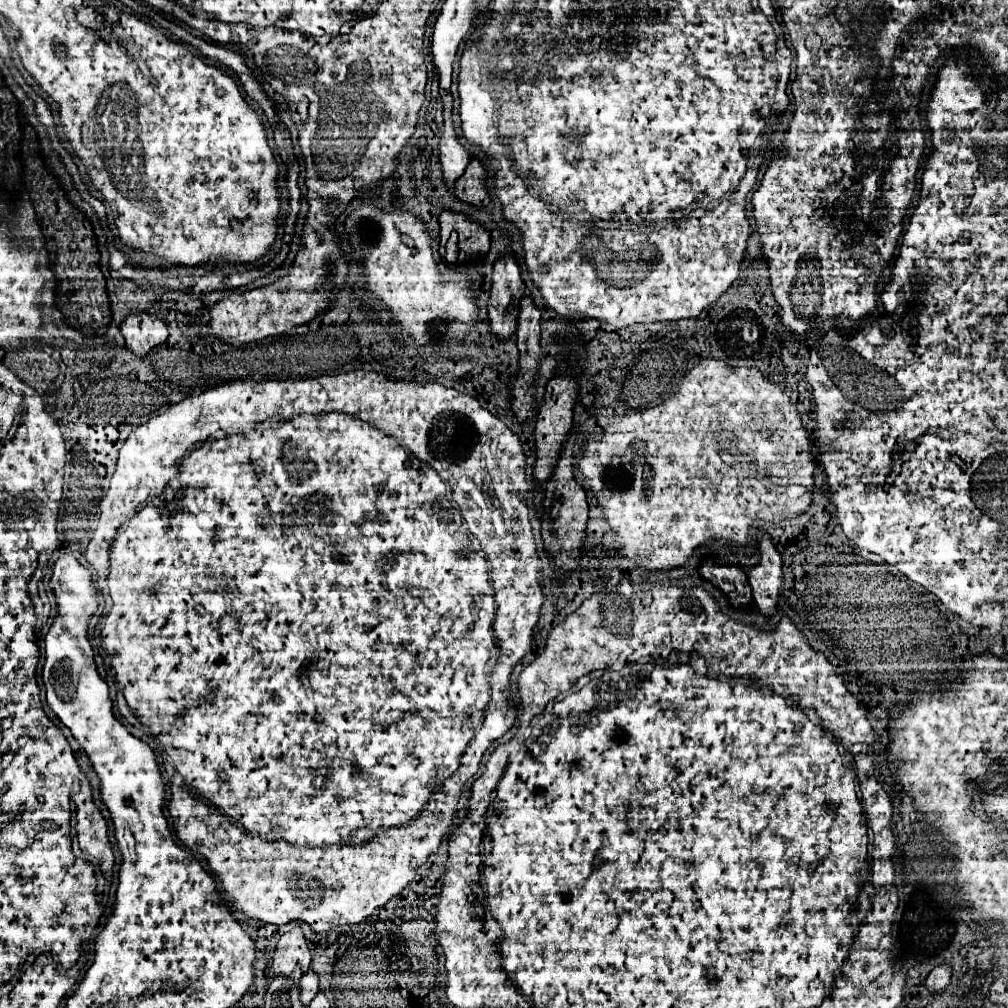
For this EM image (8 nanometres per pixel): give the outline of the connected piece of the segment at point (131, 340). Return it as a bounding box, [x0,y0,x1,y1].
[121,313,169,357]

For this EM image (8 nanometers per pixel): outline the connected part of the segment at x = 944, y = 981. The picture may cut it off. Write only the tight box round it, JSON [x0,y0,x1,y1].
[925,965,951,993]

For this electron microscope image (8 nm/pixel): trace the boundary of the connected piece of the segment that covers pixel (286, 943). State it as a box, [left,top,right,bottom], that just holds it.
[273,927,311,985]

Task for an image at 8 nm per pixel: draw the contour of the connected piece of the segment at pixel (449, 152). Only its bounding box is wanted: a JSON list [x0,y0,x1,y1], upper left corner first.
[439,121,469,183]

